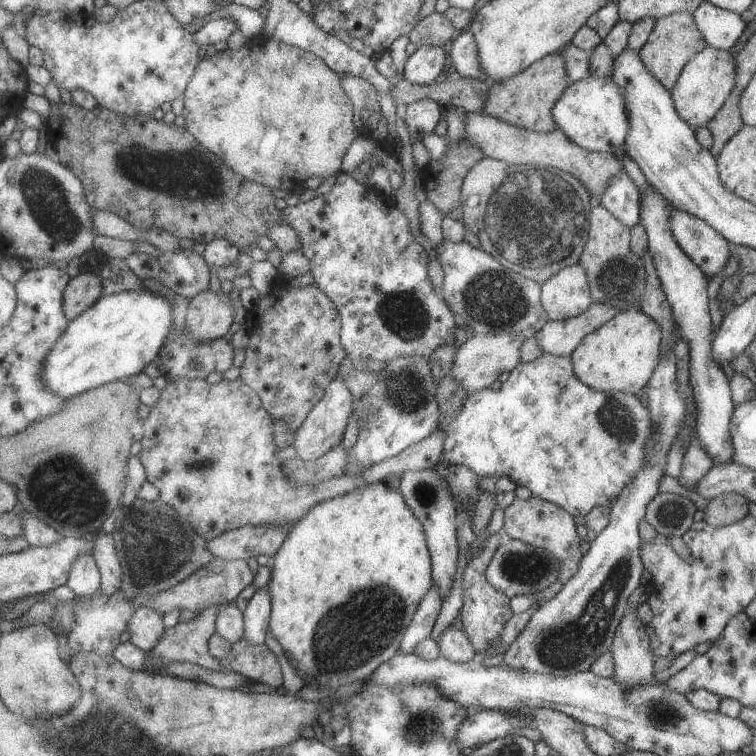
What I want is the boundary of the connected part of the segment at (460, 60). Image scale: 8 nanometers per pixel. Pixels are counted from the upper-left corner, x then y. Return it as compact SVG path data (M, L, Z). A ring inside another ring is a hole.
M465 30L452 42L450 46L450 58L456 71L462 77L473 80L486 81L482 72L482 66L478 62L478 50L474 36L470 30Z

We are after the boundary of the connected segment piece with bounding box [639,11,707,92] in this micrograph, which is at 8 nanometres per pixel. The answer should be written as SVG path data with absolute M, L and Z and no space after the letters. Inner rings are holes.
M674 12L656 20L654 29L639 54L646 69L666 90L671 92L690 58L700 50L704 50L706 46L707 43L704 41L702 32L697 28L692 13Z

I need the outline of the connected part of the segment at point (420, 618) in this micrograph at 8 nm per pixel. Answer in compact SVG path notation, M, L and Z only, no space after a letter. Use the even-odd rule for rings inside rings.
M432 582L428 594L418 604L417 614L414 614L414 622L410 624L410 628L408 628L406 636L404 636L401 652L414 654L414 648L418 646L418 642L422 642L424 638L431 636L440 615L443 602L444 598L438 592L436 582Z

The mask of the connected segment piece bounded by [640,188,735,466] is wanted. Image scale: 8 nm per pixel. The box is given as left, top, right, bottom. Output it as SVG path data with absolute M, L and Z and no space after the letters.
M648 188L641 195L641 224L646 228L648 249L652 260L656 264L658 278L662 282L662 290L672 308L675 324L680 328L680 341L688 344L690 351L690 385L693 389L693 398L697 406L696 436L704 452L712 458L713 466L734 462L734 444L730 426L734 415L734 404L730 391L729 381L724 373L723 366L712 358L712 318L710 316L710 300L708 299L708 284L710 278L692 262L680 248L670 232L670 204L669 201L654 188Z

